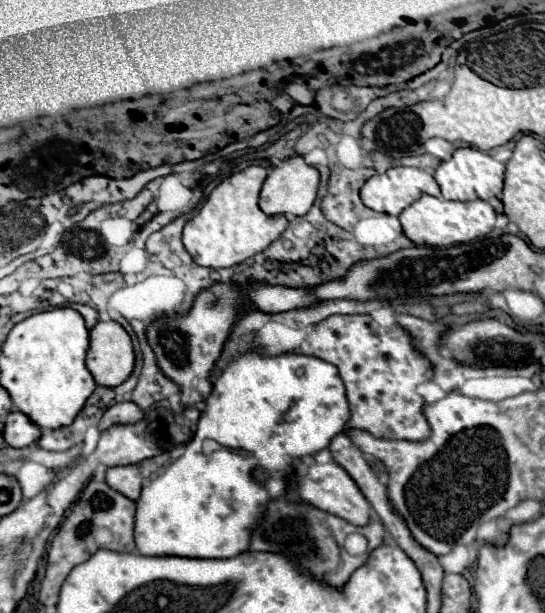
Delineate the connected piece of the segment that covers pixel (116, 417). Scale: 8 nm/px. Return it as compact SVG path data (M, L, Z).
M124 400L124 402L118 402L104 412L98 428L106 430L114 424L136 424L136 420L140 420L140 418L142 418L142 410L134 402Z

